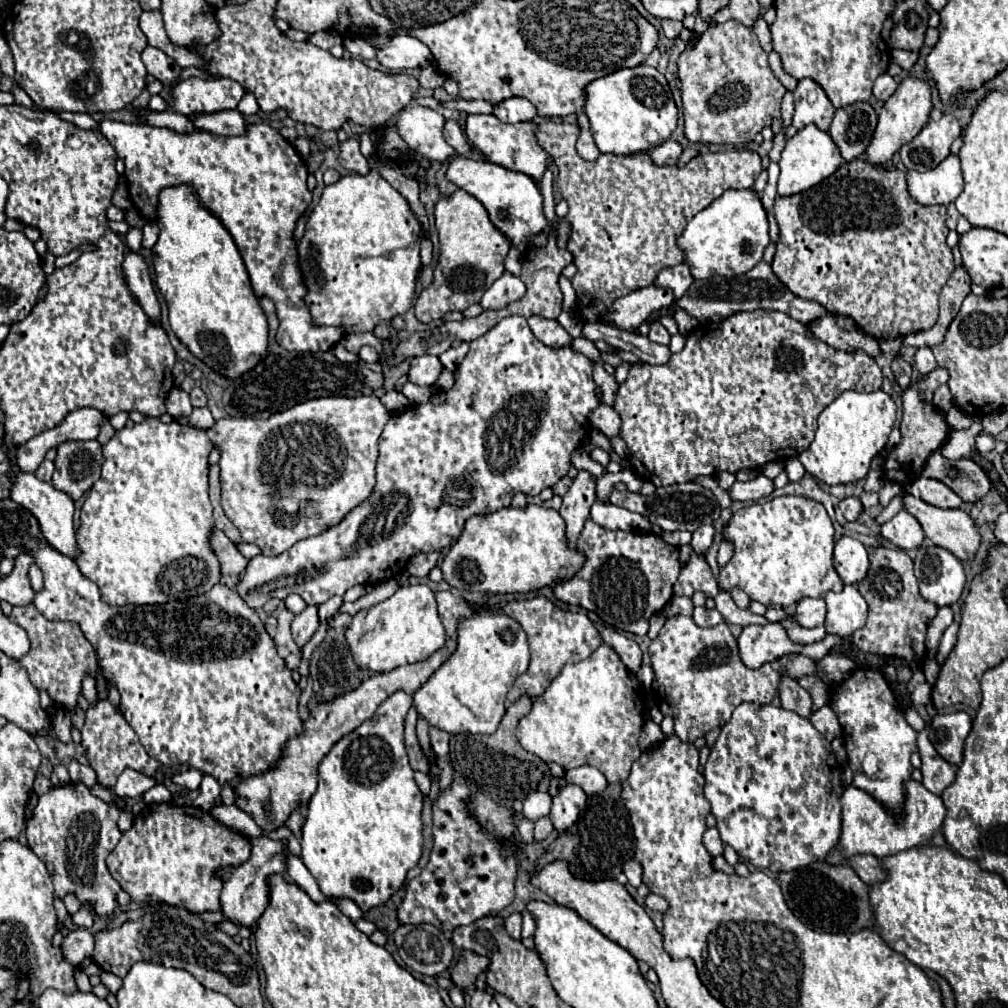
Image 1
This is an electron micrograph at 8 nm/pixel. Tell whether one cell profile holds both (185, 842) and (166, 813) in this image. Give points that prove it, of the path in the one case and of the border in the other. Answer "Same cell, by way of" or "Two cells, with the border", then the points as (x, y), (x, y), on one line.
Same cell, by way of (182, 841), (178, 819)

